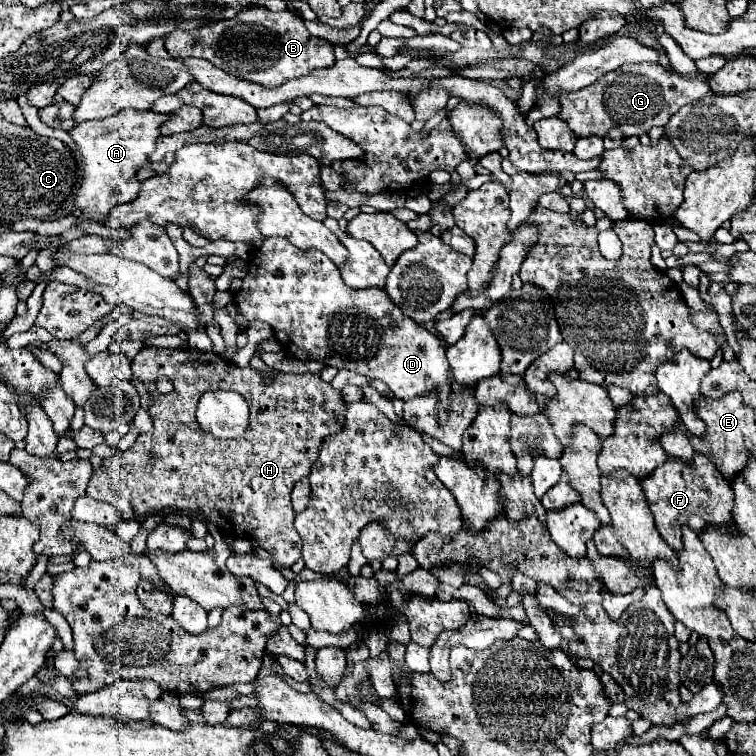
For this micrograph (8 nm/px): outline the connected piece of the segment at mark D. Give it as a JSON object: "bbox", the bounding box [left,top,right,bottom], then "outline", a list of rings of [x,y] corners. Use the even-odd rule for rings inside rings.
{"bbox":[234,237,450,405],"outline":[[[268,237],[264,243],[252,251],[248,261],[248,273],[242,279],[242,289],[234,295],[234,303],[238,305],[240,313],[248,319],[266,321],[280,343],[288,343],[286,351],[292,353],[298,361],[320,361],[324,365],[332,365],[338,369],[348,369],[364,377],[382,379],[392,395],[400,401],[408,401],[416,395],[428,393],[430,389],[440,391],[440,401],[448,405],[450,383],[448,383],[448,365],[446,365],[446,349],[440,339],[428,333],[416,321],[410,321],[386,297],[382,287],[378,289],[350,289],[344,285],[338,267],[318,249],[296,249],[284,237]]]}

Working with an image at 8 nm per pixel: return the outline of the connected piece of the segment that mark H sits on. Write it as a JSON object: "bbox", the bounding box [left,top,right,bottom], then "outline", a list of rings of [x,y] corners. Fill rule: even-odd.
{"bbox":[88,347,346,567],"outline":[[[144,347],[134,359],[132,359],[132,371],[134,371],[134,377],[146,385],[148,389],[148,395],[152,397],[152,405],[150,405],[150,417],[154,421],[154,431],[152,433],[146,433],[146,435],[140,435],[136,439],[136,443],[126,449],[126,451],[118,451],[112,459],[108,459],[104,463],[104,471],[102,473],[96,473],[92,475],[90,483],[88,483],[88,495],[96,501],[106,501],[110,505],[114,505],[120,513],[122,519],[144,519],[144,517],[150,517],[150,515],[156,515],[160,511],[166,513],[166,505],[178,505],[178,511],[182,513],[190,513],[194,519],[200,519],[200,521],[210,521],[212,525],[216,525],[220,529],[220,533],[226,533],[226,535],[232,535],[232,537],[246,537],[246,539],[256,539],[260,541],[260,545],[272,555],[272,559],[278,563],[278,565],[286,565],[286,567],[292,567],[300,557],[300,537],[294,529],[294,509],[292,509],[292,501],[290,501],[290,493],[292,493],[292,487],[296,481],[300,481],[302,477],[306,477],[310,473],[310,465],[314,465],[314,461],[318,459],[318,445],[322,445],[322,441],[326,441],[326,437],[338,433],[338,429],[344,427],[344,419],[346,419],[346,401],[342,397],[342,391],[334,389],[330,383],[324,383],[320,379],[320,375],[312,375],[312,373],[306,373],[306,375],[288,375],[288,373],[280,373],[272,385],[266,385],[260,375],[250,369],[250,367],[236,367],[232,365],[230,361],[222,359],[220,355],[216,353],[202,353],[202,351],[196,351],[196,349],[190,349],[190,347],[178,347],[178,349],[156,349],[156,347]],[[160,375],[166,375],[174,381],[174,391],[168,393],[168,395],[162,395],[156,391],[156,377]],[[210,389],[232,389],[236,393],[240,393],[246,401],[248,401],[248,407],[250,407],[250,423],[248,423],[248,429],[242,437],[238,439],[216,439],[212,437],[210,433],[202,431],[198,421],[196,421],[196,405],[198,405],[198,399],[210,391]]]}

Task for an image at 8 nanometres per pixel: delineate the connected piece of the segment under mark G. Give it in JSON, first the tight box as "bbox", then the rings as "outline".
{"bbox":[560,65,710,137],"outline":[[[622,65],[618,71],[606,73],[602,81],[596,81],[578,93],[562,93],[560,119],[570,125],[578,137],[600,135],[604,137],[612,127],[618,127],[624,135],[642,135],[650,127],[666,125],[670,117],[686,103],[710,95],[710,87],[692,77],[666,75],[662,65]]]}

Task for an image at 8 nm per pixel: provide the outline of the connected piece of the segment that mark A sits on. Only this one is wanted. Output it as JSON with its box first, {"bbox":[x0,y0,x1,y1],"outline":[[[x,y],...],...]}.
{"bbox":[70,109,170,223],"outline":[[[122,109],[120,113],[102,119],[86,121],[70,129],[70,137],[80,147],[84,161],[84,173],[74,187],[76,207],[90,215],[90,219],[104,223],[110,209],[118,203],[128,203],[137,197],[139,182],[134,179],[140,165],[148,161],[148,155],[156,147],[160,127],[170,115],[160,115],[140,109]]]}

